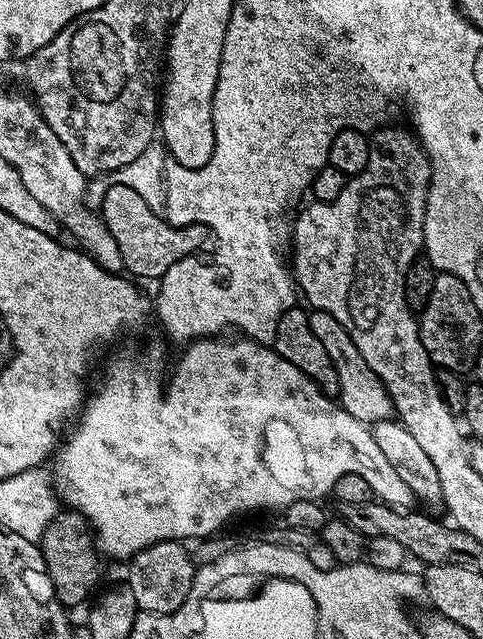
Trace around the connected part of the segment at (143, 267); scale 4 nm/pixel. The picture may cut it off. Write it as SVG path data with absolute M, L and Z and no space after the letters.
M112 183L99 204L99 215L103 223L117 241L117 249L122 268L134 278L161 279L177 261L186 256L198 254L201 247L211 239L211 228L203 222L193 225L175 227L155 212L135 189L123 184Z

